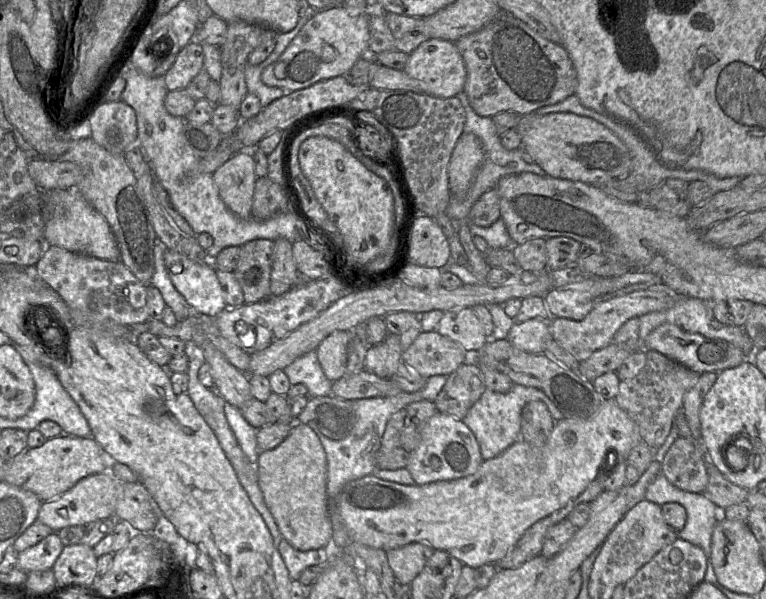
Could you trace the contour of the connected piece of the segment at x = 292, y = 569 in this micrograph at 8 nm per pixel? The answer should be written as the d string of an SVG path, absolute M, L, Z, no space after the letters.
M285 539L277 547L292 581L298 581L301 572L309 566L324 566L332 556L330 547L300 551L293 548Z

